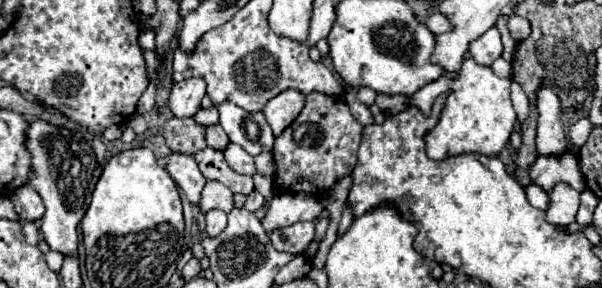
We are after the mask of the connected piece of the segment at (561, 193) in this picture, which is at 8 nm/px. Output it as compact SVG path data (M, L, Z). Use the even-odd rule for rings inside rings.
M555 184L549 192L549 208L545 210L545 220L555 226L567 226L575 222L579 208L579 192L567 188L567 184Z

